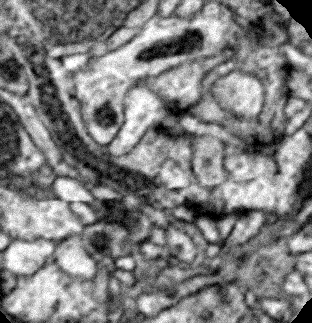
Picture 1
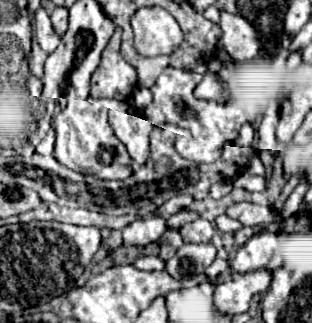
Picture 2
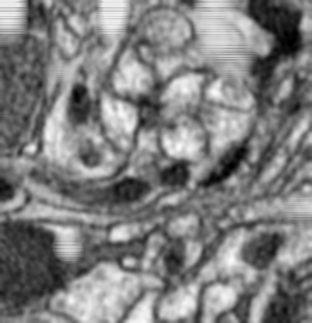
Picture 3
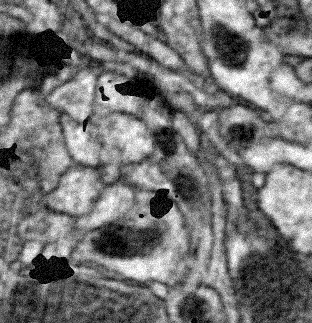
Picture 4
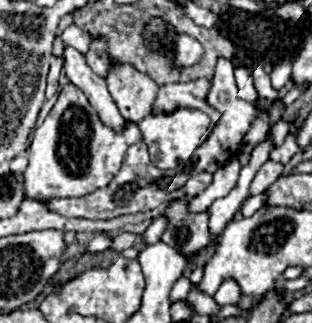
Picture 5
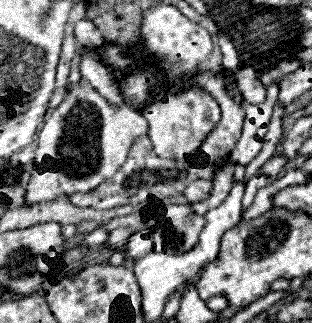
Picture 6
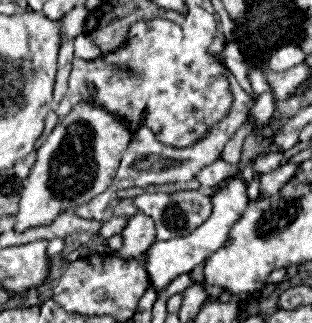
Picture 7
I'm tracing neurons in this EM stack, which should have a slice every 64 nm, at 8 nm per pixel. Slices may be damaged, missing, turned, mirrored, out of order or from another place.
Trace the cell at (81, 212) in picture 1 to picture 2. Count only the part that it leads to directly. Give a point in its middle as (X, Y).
(149, 264)

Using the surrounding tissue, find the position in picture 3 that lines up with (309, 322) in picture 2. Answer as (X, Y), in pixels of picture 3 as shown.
(295, 321)

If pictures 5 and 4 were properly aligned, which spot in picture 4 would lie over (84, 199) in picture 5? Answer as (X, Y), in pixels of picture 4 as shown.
(192, 223)

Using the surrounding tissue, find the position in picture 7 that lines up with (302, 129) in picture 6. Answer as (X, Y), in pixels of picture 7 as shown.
(307, 115)

